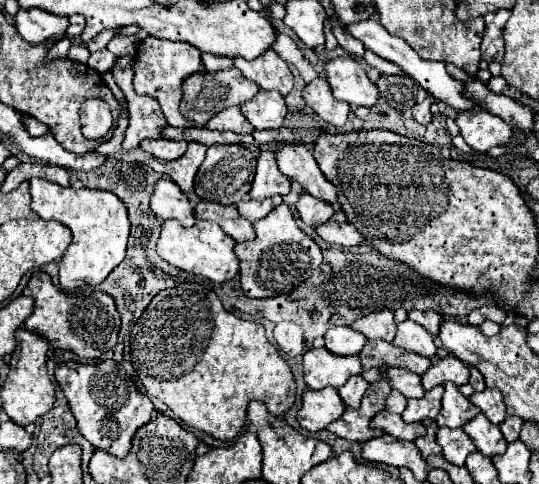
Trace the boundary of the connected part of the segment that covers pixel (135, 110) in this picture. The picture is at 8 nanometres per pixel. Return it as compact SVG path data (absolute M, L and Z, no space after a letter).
M112 68L114 78L120 86L120 90L124 92L126 100L128 100L128 110L130 110L130 126L126 128L124 134L124 142L122 148L134 148L138 146L144 138L162 138L162 130L168 126L162 108L158 106L158 100L150 98L150 96L138 96L134 94L132 88L132 76L134 72L130 68Z

